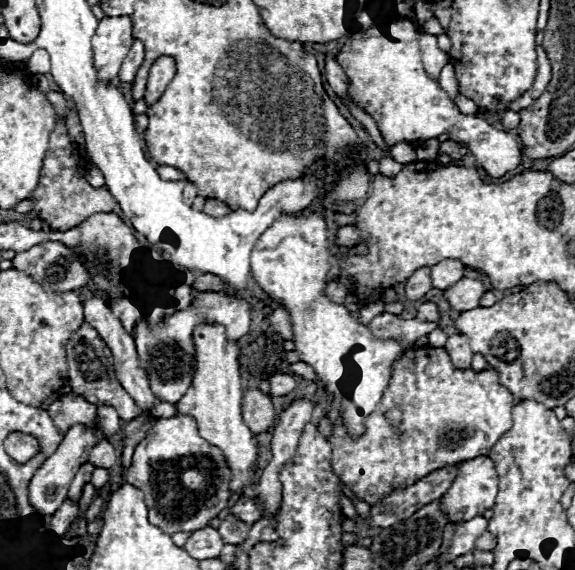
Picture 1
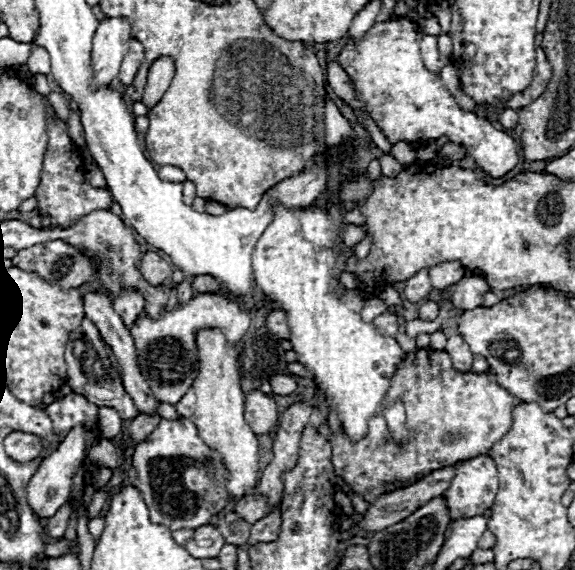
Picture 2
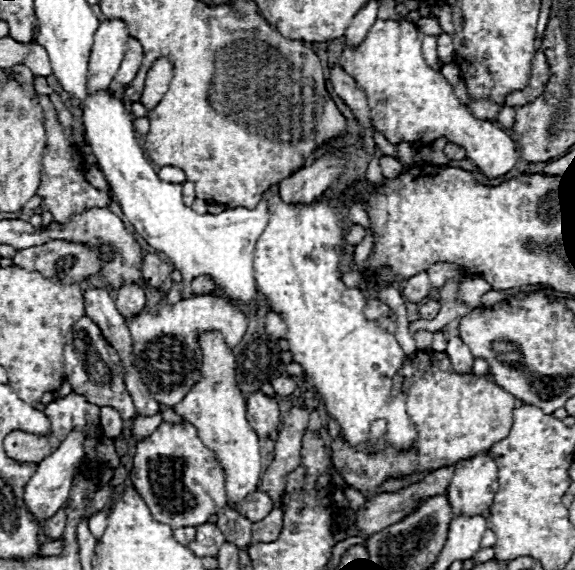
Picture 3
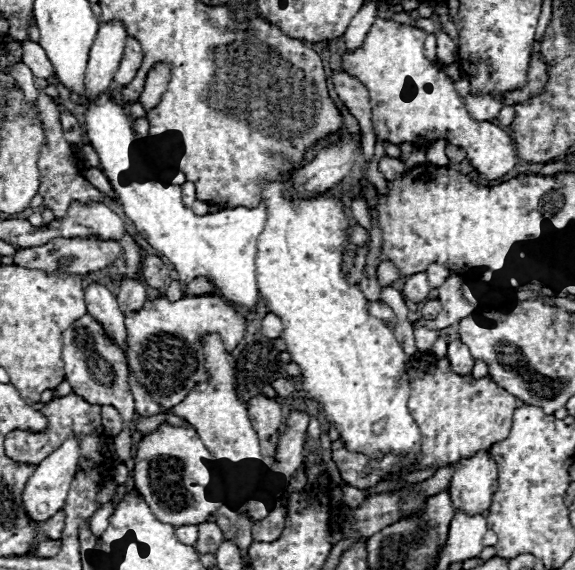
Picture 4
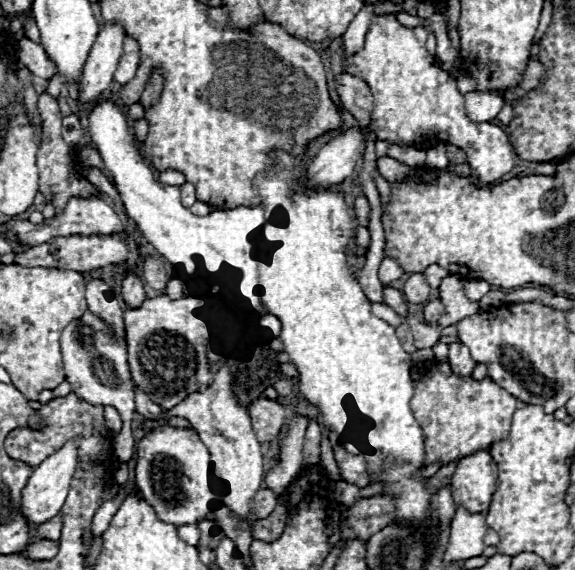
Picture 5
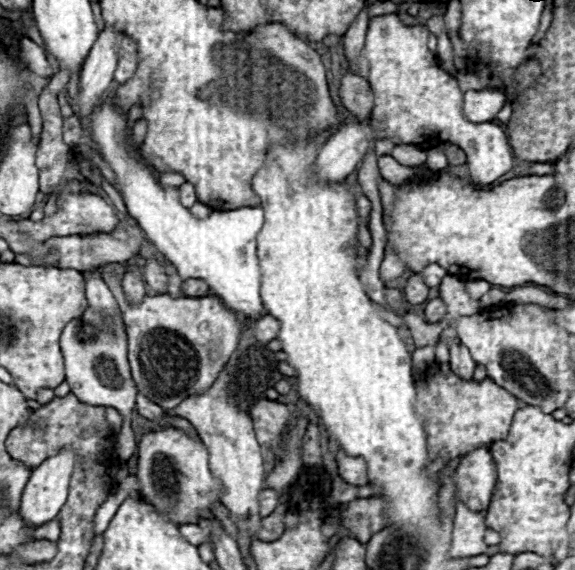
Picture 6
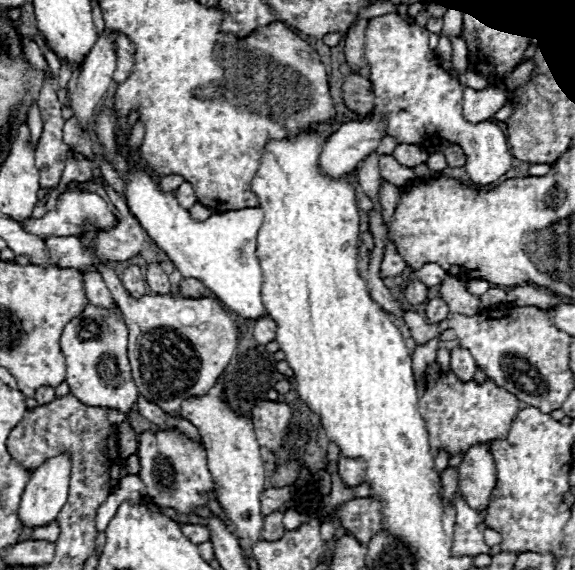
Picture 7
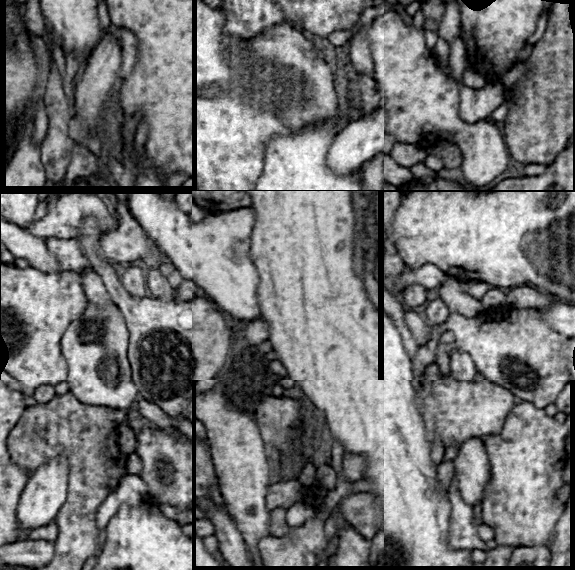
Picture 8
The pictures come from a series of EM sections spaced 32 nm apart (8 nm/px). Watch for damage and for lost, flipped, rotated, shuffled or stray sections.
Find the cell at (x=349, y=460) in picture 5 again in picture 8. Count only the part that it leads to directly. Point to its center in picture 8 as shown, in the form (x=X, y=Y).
(x=353, y=467)

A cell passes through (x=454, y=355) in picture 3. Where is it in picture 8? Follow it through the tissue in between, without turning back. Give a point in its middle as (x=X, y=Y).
(x=463, y=369)

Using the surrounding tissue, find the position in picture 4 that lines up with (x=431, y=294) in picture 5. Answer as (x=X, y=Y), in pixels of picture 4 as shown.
(x=431, y=294)

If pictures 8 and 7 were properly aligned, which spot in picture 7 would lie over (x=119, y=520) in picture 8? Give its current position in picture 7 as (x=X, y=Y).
(x=120, y=521)

